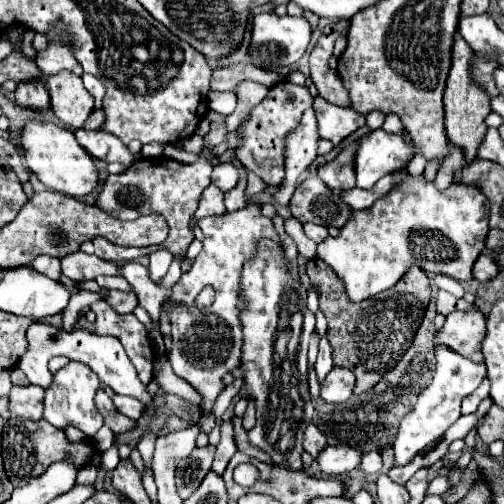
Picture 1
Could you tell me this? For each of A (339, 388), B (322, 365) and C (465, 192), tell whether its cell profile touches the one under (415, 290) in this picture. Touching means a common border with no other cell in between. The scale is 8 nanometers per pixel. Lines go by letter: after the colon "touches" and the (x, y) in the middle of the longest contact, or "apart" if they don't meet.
A: touches (352, 372)
B: touches (331, 349)
C: touches (371, 296)

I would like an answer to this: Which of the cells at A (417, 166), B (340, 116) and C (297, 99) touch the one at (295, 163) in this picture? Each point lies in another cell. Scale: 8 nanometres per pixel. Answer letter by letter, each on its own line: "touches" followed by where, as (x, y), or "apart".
A: apart
B: touches (316, 122)
C: touches (283, 144)

